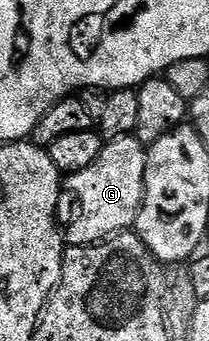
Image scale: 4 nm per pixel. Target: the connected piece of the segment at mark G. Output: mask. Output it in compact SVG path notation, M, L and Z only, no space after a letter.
M136 135L108 138L95 163L84 171L70 173L64 178L63 189L73 196L77 204L77 214L73 222L63 233L66 246L96 245L98 241L107 241L132 230L137 223L137 216L145 194L145 172L149 158L146 146L142 145Z

